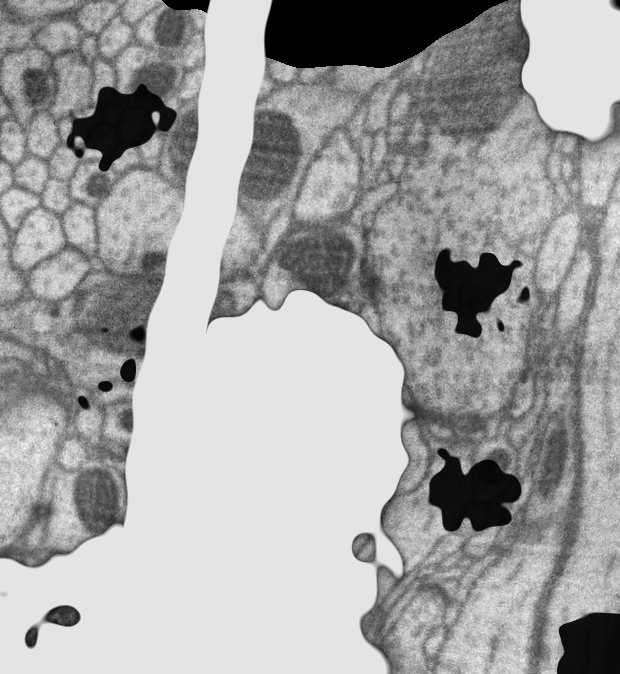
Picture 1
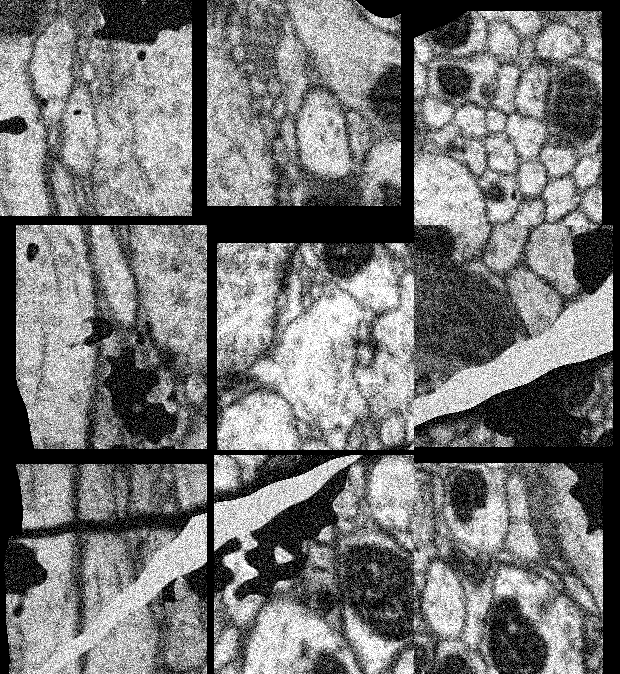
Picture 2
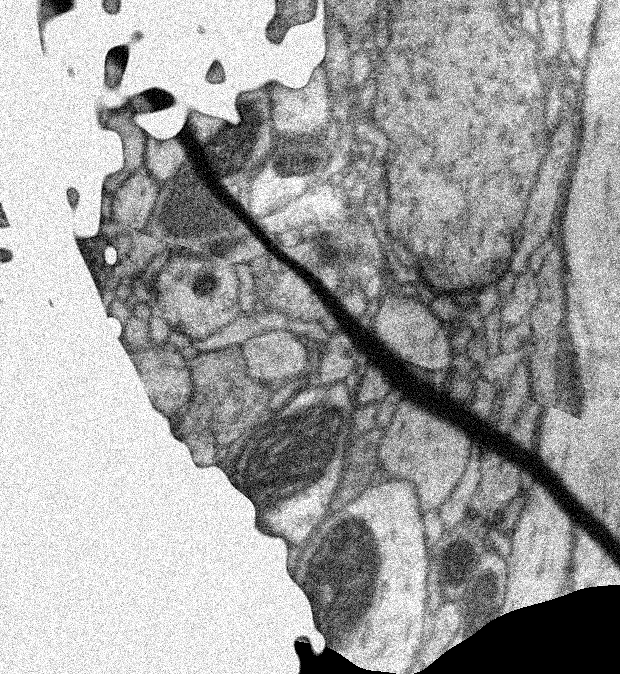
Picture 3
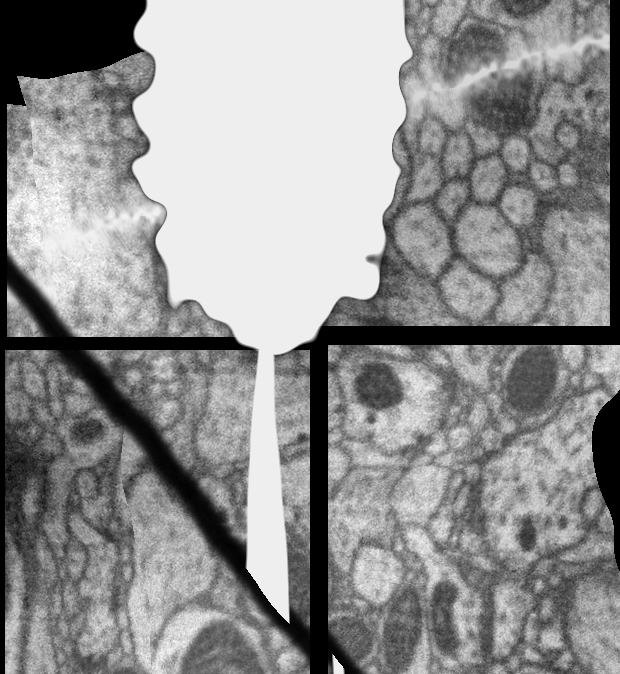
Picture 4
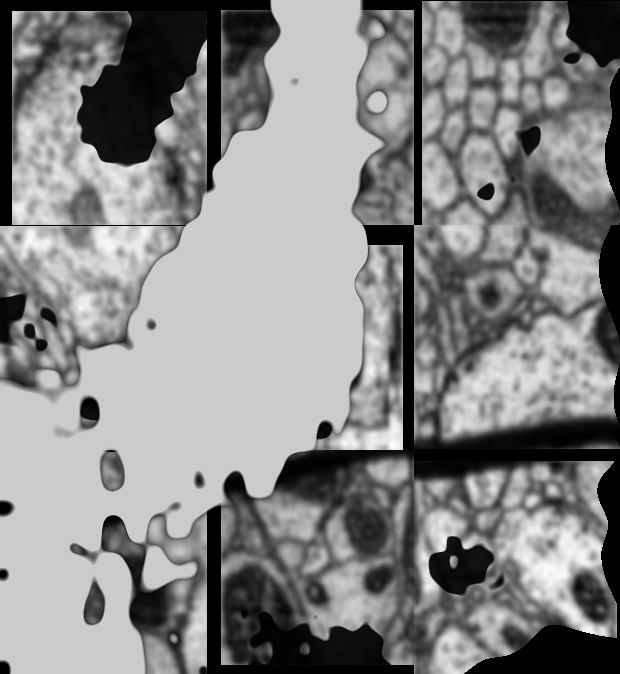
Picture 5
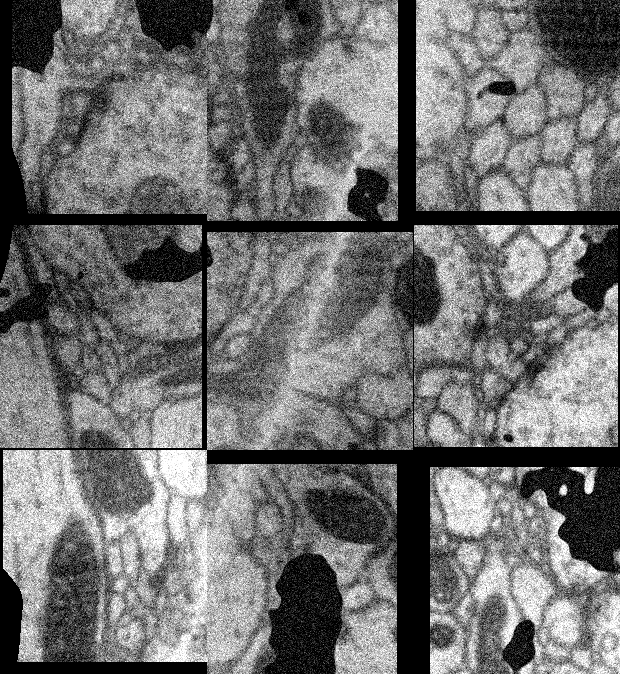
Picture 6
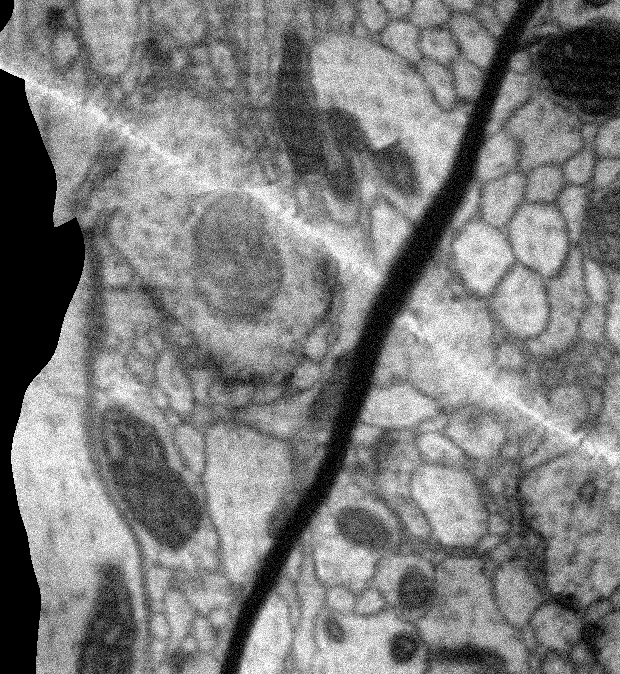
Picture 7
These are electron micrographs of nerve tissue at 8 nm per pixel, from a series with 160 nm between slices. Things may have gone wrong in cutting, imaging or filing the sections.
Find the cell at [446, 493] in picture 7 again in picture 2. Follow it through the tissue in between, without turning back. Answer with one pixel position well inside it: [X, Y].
[444, 602]

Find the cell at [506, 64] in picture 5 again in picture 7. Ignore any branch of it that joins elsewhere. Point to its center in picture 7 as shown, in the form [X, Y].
[580, 168]

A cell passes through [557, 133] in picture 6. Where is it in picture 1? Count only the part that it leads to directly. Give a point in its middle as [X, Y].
[29, 175]

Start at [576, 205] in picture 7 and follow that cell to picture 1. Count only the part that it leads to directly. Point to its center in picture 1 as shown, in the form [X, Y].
[13, 203]

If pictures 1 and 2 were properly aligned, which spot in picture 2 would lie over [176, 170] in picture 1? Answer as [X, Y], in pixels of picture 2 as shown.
[423, 163]

